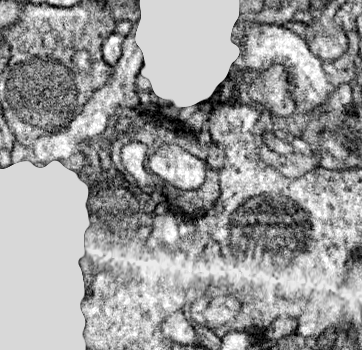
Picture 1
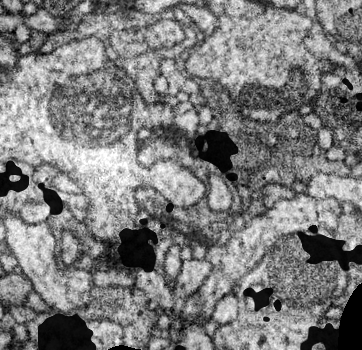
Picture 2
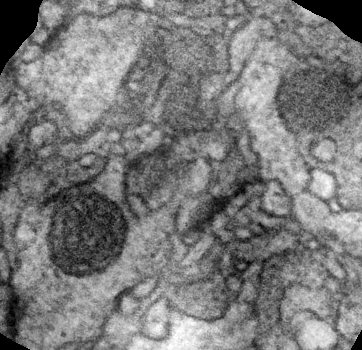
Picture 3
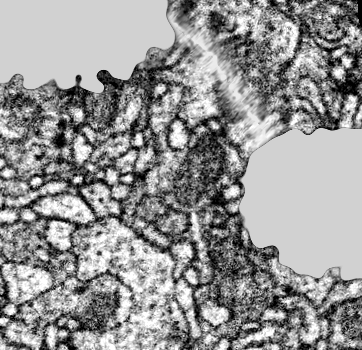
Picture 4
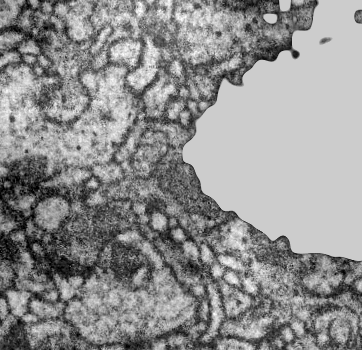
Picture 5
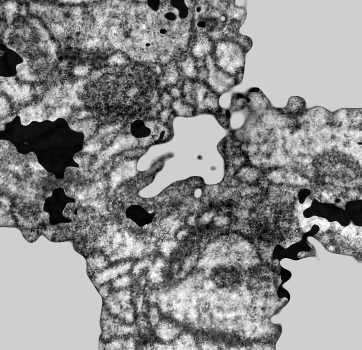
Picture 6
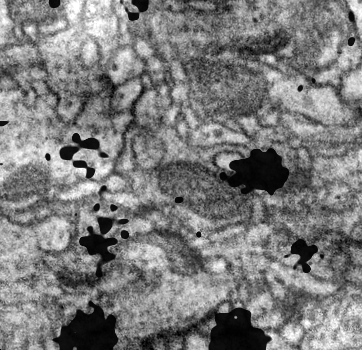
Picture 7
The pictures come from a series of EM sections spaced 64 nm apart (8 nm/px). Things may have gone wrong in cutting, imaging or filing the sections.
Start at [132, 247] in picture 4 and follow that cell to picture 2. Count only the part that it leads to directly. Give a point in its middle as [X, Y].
[244, 251]

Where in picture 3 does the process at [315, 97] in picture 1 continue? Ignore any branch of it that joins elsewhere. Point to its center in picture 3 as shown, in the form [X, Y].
[187, 338]

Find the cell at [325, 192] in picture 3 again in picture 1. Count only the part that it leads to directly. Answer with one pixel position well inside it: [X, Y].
[111, 51]

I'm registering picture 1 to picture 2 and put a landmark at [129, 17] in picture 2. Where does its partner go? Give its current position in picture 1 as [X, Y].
[259, 326]

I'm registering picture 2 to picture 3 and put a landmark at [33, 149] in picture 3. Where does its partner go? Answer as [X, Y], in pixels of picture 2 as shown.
[150, 27]

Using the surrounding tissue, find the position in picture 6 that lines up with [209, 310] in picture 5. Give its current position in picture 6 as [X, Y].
[152, 310]

